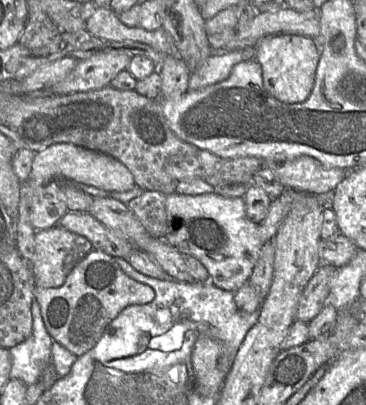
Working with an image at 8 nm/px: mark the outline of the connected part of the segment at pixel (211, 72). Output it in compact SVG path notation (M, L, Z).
M241 50L211 55L191 74L188 90L199 90L224 81L231 74L233 67L241 61Z

